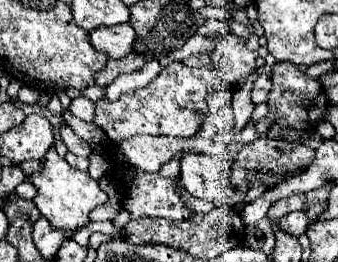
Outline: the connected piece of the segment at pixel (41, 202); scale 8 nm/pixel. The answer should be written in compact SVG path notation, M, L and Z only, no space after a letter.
M51 147L43 159L45 169L41 173L35 173L33 177L29 177L29 181L37 187L39 195L33 199L33 203L37 205L37 209L41 211L43 217L47 217L47 221L51 223L53 229L63 229L69 233L75 233L83 227L87 227L91 223L89 213L103 205L107 201L107 193L101 191L99 183L95 179L89 177L89 173L85 171L77 171L73 169L65 159L61 159L55 151L55 147Z

